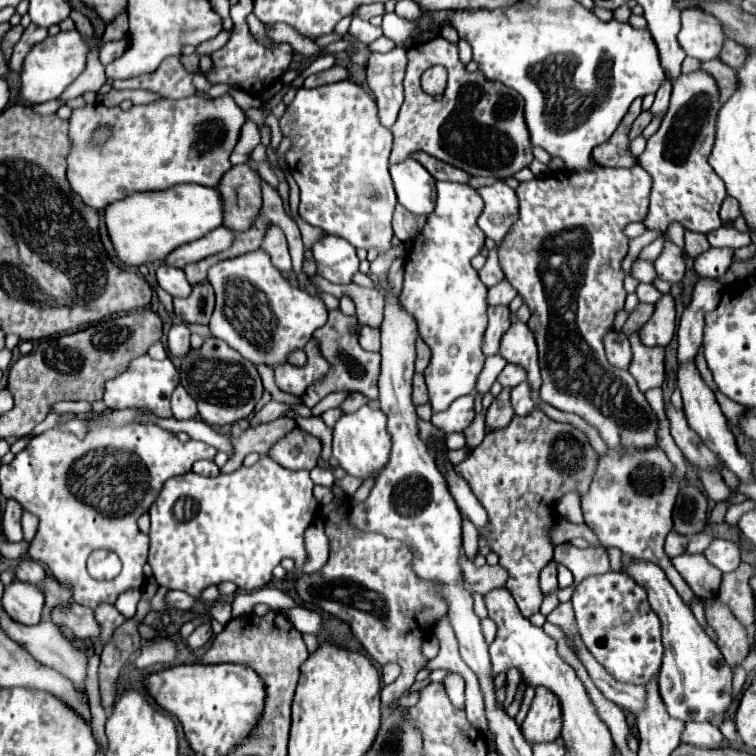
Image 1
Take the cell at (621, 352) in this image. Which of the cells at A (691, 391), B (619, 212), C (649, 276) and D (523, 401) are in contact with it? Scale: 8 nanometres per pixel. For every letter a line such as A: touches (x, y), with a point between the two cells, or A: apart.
A: apart
B: touches (606, 355)
C: apart
D: apart

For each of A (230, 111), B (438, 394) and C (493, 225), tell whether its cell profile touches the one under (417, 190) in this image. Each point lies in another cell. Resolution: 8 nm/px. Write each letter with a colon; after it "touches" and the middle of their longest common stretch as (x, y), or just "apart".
A: apart
B: touches (435, 201)
C: apart

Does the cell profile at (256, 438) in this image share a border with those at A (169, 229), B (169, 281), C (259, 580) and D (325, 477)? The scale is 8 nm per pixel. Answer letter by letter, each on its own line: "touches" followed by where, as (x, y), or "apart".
A: apart
B: apart
C: touches (233, 470)
D: apart

